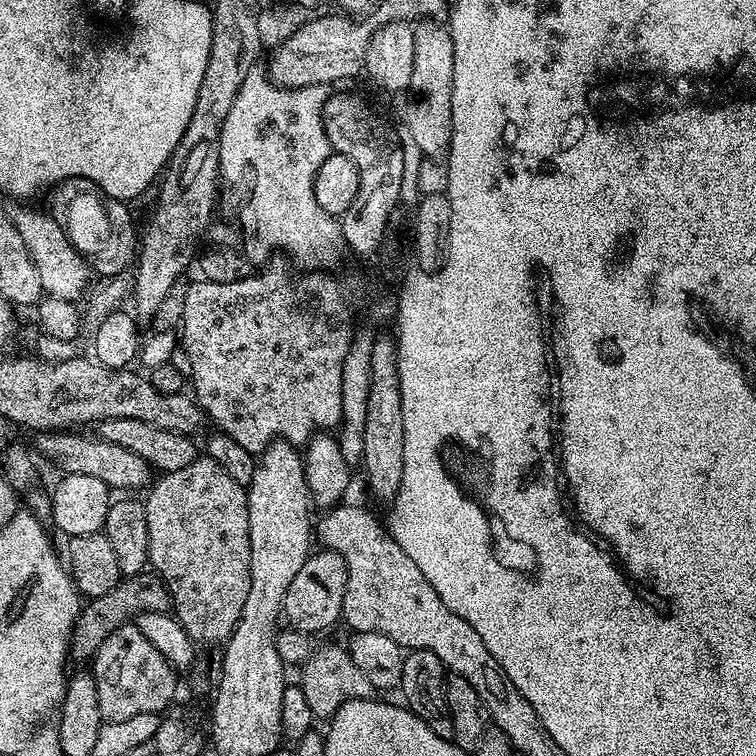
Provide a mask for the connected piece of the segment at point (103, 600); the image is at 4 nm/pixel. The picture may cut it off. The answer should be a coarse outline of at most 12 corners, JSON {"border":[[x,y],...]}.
{"border":[[151,570],[121,578],[81,607],[73,661],[142,611],[168,612],[172,596]]}

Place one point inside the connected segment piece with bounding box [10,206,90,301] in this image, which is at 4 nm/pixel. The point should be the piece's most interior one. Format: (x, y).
(64, 272)

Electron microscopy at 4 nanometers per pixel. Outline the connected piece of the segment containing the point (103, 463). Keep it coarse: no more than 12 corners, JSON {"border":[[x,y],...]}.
{"border":[[57,430],[35,451],[109,489],[150,484],[150,465],[114,442]]}

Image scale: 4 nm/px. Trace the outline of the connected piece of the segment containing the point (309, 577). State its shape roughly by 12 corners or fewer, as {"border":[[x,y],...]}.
{"border":[[316,550],[286,590],[283,619],[317,634],[341,619],[348,567]]}

